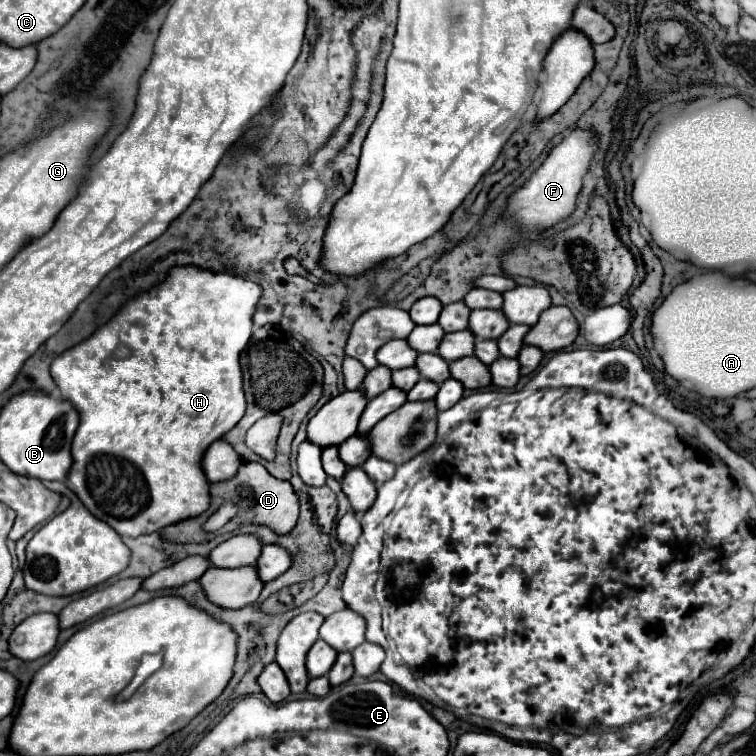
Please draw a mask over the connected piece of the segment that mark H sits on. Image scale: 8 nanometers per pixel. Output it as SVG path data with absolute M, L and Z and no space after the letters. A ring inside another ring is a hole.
M174 267L174 269L170 269L166 281L162 281L158 287L130 299L92 337L88 337L86 341L82 341L76 347L64 351L62 355L58 355L52 361L50 373L52 373L56 387L60 389L62 399L70 401L80 415L80 425L78 425L78 431L72 441L74 463L68 473L66 485L80 497L80 501L86 505L86 509L94 517L108 523L116 533L128 535L128 537L156 533L156 531L164 529L166 525L172 525L172 523L178 523L178 521L184 521L190 517L198 517L210 507L210 481L206 479L206 475L202 475L202 467L198 467L198 459L202 459L202 451L210 443L224 437L244 417L246 397L244 397L244 389L242 389L242 373L240 373L238 359L240 359L240 351L246 347L246 343L252 337L252 313L254 313L254 307L256 307L260 295L262 295L262 289L256 283L236 277L236 275L212 273L212 271L204 271L198 267ZM120 345L126 345L130 349L130 355L124 359L114 357L114 351Z

